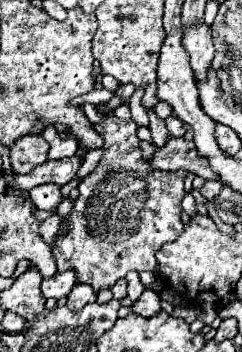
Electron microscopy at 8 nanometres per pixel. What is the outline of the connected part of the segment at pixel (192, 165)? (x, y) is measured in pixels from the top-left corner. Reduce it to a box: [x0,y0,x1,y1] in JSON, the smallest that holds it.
[149,138,217,180]

